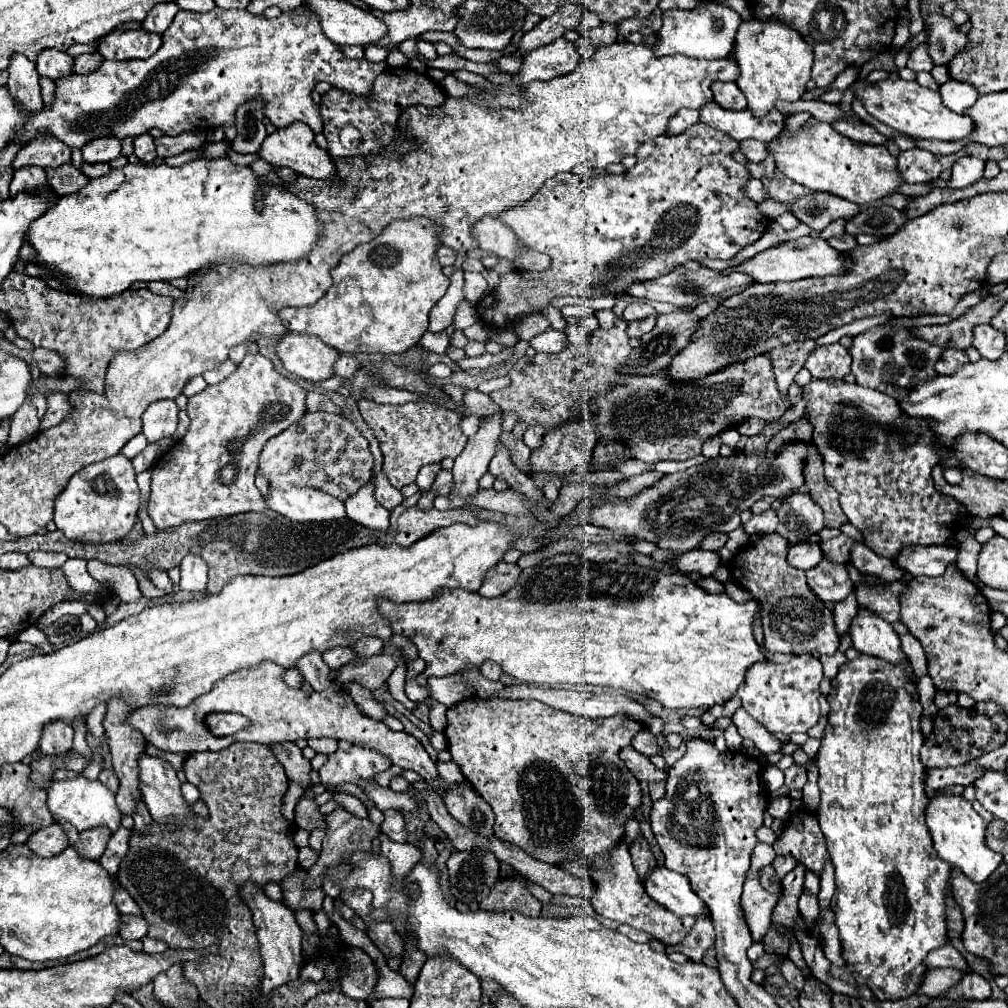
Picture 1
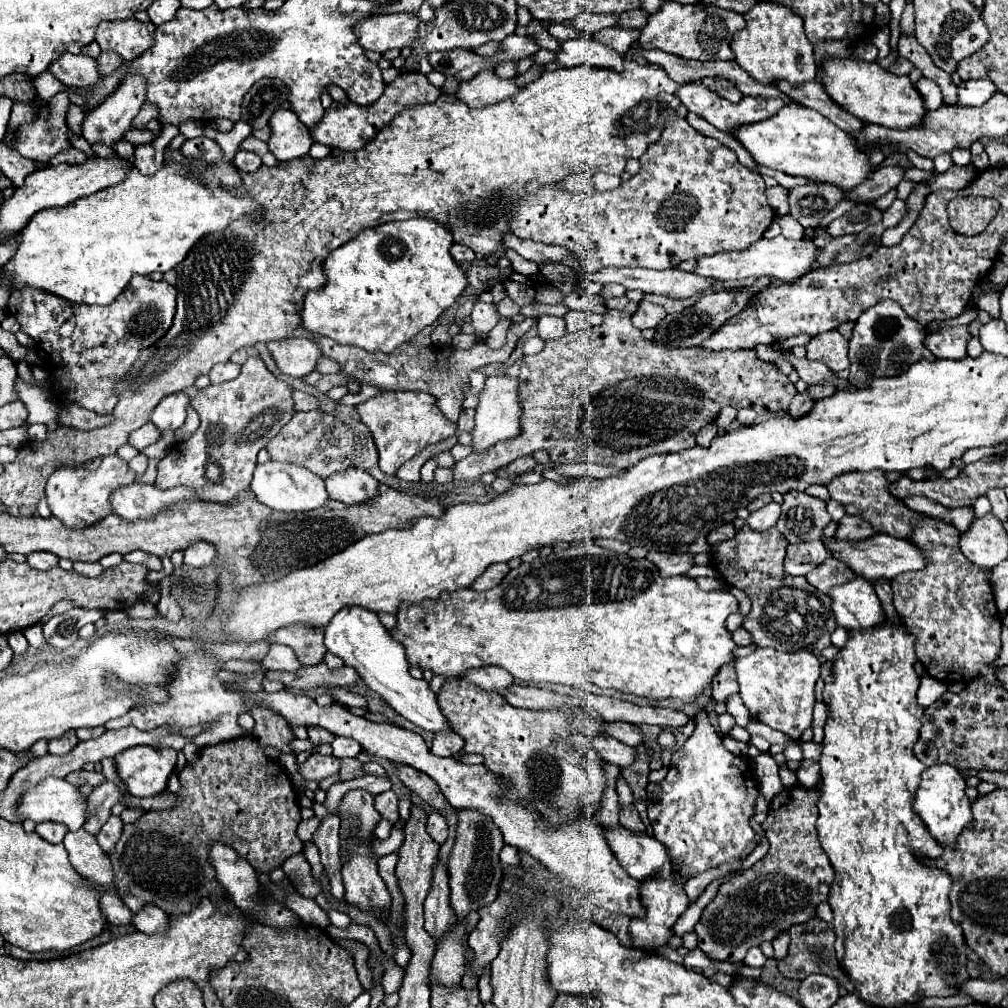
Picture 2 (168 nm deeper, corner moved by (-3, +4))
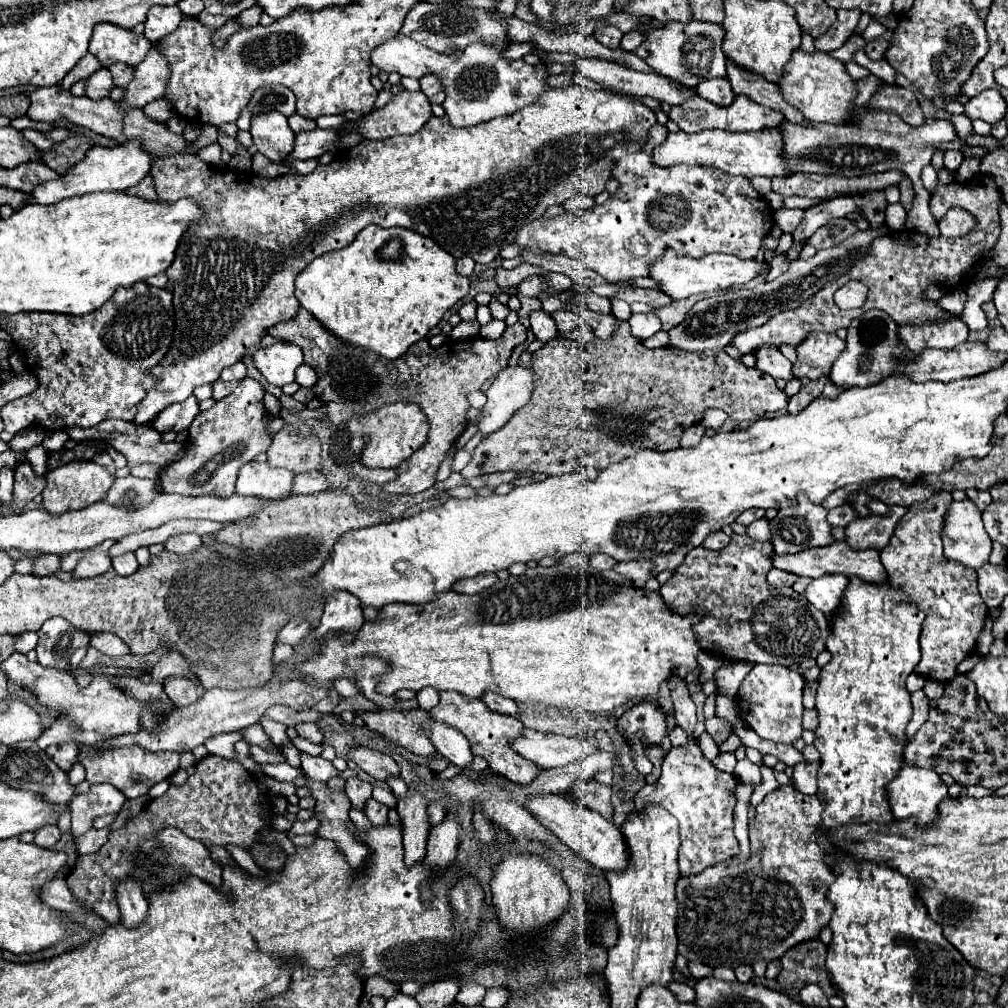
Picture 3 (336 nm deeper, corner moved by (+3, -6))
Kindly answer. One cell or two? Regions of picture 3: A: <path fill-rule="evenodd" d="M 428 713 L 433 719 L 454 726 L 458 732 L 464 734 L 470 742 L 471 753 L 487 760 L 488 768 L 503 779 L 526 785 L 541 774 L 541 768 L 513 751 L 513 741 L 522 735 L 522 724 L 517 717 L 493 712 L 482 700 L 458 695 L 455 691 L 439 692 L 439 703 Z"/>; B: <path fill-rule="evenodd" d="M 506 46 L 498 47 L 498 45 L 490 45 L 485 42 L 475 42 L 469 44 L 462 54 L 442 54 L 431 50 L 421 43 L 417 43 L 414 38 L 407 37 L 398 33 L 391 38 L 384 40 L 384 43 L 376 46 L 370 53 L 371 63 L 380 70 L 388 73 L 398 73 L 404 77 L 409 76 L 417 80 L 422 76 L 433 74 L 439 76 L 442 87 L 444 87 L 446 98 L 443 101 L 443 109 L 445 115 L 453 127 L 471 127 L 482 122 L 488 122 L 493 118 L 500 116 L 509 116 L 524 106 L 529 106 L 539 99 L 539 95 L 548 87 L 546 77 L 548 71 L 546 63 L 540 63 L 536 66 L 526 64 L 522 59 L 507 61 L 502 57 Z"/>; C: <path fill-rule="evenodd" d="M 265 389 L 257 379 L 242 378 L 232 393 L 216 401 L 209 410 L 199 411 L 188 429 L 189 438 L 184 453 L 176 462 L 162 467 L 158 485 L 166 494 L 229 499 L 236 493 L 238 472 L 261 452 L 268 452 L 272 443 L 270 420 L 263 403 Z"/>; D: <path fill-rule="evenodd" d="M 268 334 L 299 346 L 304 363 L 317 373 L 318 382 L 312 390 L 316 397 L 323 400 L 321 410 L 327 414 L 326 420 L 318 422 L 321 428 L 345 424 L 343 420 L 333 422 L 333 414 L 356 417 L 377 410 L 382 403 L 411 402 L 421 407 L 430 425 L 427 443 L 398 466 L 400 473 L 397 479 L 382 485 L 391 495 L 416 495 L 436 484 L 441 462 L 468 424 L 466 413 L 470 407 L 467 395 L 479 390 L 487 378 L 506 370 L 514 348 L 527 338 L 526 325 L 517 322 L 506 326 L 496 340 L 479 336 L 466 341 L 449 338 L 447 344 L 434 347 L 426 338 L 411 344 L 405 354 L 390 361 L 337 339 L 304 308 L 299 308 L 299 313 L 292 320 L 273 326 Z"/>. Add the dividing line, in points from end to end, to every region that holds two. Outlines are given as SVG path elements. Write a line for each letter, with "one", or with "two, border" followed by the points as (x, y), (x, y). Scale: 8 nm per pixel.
A: one
B: one
C: one
D: one

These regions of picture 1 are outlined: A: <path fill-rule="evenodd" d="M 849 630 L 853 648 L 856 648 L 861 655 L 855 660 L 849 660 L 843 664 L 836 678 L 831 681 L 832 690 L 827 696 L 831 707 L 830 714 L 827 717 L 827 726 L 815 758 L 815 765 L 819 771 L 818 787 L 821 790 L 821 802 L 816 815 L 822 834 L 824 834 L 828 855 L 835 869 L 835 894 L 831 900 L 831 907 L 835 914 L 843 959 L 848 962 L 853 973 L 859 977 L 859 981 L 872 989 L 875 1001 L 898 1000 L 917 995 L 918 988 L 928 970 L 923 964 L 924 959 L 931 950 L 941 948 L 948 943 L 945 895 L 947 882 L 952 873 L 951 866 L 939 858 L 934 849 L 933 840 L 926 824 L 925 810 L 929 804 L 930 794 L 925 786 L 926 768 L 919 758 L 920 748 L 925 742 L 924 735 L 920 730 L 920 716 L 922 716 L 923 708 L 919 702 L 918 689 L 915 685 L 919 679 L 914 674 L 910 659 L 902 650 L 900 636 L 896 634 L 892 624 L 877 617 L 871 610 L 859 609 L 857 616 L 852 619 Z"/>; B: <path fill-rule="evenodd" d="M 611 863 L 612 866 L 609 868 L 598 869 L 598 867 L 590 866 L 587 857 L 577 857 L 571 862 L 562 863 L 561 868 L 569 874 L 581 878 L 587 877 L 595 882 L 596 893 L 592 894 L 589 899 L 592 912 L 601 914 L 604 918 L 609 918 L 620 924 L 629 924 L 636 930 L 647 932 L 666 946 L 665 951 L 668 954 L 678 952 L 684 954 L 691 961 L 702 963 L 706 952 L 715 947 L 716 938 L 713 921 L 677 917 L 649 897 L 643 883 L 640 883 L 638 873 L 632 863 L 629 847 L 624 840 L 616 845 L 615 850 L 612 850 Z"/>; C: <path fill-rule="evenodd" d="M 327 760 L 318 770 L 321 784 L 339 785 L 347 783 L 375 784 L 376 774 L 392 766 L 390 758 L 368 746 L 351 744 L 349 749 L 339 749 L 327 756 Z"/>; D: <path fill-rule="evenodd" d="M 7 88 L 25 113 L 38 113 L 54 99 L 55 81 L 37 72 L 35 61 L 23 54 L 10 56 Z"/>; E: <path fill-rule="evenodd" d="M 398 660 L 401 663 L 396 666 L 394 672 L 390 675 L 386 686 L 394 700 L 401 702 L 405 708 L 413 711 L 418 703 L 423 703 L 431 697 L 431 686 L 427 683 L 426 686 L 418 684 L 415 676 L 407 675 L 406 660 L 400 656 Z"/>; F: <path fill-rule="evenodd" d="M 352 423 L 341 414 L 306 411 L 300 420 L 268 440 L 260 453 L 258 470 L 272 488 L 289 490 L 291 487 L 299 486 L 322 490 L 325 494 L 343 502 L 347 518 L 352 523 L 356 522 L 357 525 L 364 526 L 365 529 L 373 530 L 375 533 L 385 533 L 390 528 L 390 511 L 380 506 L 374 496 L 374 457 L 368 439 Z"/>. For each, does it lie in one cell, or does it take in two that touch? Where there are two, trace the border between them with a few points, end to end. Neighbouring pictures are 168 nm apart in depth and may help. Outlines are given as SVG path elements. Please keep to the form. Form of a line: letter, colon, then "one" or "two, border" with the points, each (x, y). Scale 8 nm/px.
A: two, border (861, 654), (880, 657), (889, 664), (898, 665), (914, 684)
B: two, border (698, 920), (680, 944), (666, 947)
C: one
D: two, border (40, 76), (38, 79), (40, 95), (45, 104)
E: two, border (408, 676), (404, 682), (404, 692), (417, 703)
F: two, border (372, 479), (357, 492), (343, 502)

